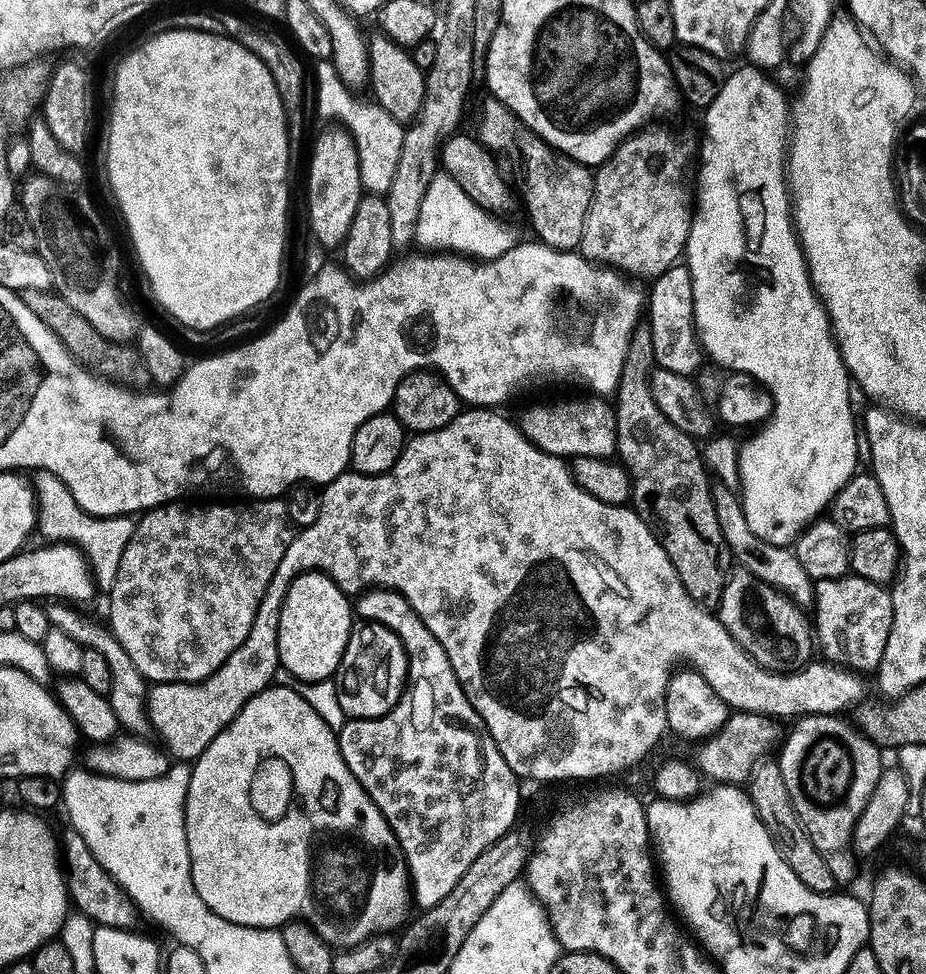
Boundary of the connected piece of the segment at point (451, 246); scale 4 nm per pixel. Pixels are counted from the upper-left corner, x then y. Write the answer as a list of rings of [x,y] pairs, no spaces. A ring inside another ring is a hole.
[[[438,174],[423,199],[416,240],[423,251],[432,254],[455,254],[491,262],[516,248],[520,237],[510,225],[500,224],[490,212],[477,205],[454,179],[447,174]]]

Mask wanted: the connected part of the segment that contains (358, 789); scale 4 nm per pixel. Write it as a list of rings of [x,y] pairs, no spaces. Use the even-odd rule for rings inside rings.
[[[273,686],[258,694],[258,698],[250,701],[238,718],[195,761],[186,802],[186,818],[186,838],[190,846],[192,881],[196,893],[202,902],[206,902],[206,906],[210,906],[210,910],[214,910],[217,921],[225,925],[280,930],[285,924],[303,922],[310,925],[333,950],[347,950],[366,945],[378,936],[395,933],[395,928],[403,929],[409,923],[408,910],[414,906],[412,882],[398,838],[394,830],[390,830],[382,810],[378,810],[370,794],[366,794],[358,778],[354,778],[350,766],[346,766],[337,729],[322,722],[318,710],[314,710],[314,706],[310,706],[310,702],[306,702],[306,698],[302,698],[295,687]]]

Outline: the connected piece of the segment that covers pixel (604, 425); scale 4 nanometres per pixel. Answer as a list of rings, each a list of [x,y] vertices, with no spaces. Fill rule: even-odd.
[[[588,398],[592,400],[556,400],[553,404],[536,404],[533,408],[528,408],[524,412],[524,417],[518,420],[518,427],[524,433],[524,437],[531,442],[534,446],[538,446],[546,454],[551,456],[558,456],[561,458],[575,458],[581,456],[582,458],[602,458],[603,460],[615,457],[616,450],[616,413],[613,405],[604,398]]]

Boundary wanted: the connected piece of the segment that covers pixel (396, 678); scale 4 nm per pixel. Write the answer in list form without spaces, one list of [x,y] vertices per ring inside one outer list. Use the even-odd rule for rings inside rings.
[[[375,622],[361,623],[352,629],[352,637],[334,683],[338,690],[338,702],[342,702],[342,710],[349,721],[382,718],[398,706],[409,687],[408,651],[402,646],[398,634],[386,626]]]

